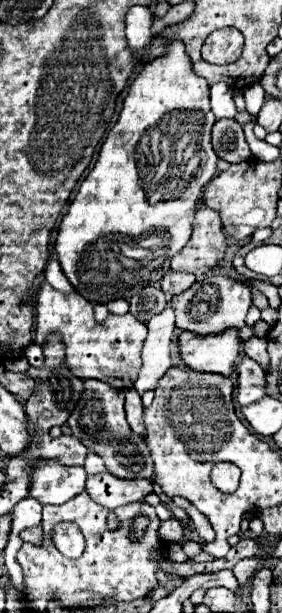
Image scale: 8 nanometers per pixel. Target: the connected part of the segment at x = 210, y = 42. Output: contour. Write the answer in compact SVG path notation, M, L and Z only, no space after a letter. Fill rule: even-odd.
M236 28L215 30L207 36L201 48L201 56L205 62L225 65L234 63L241 55L244 36Z

